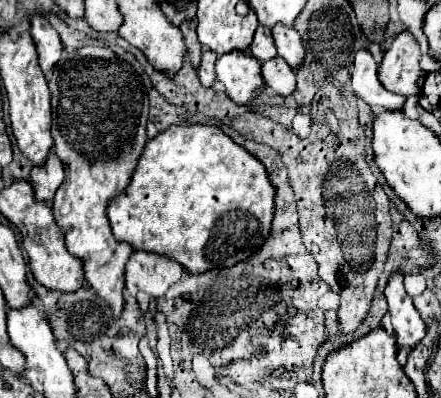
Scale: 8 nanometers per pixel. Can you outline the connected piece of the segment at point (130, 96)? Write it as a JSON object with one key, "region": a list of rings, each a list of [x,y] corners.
{"region":[[[31,16],[31,36],[37,46],[41,70],[45,74],[51,72],[51,136],[55,154],[65,166],[65,180],[53,198],[53,216],[65,234],[67,250],[83,262],[85,280],[97,296],[109,304],[117,320],[125,304],[123,272],[133,254],[133,246],[113,236],[107,206],[129,186],[149,140],[145,134],[149,96],[141,76],[113,50],[83,46],[75,54],[63,52],[61,38],[45,16]]]}

